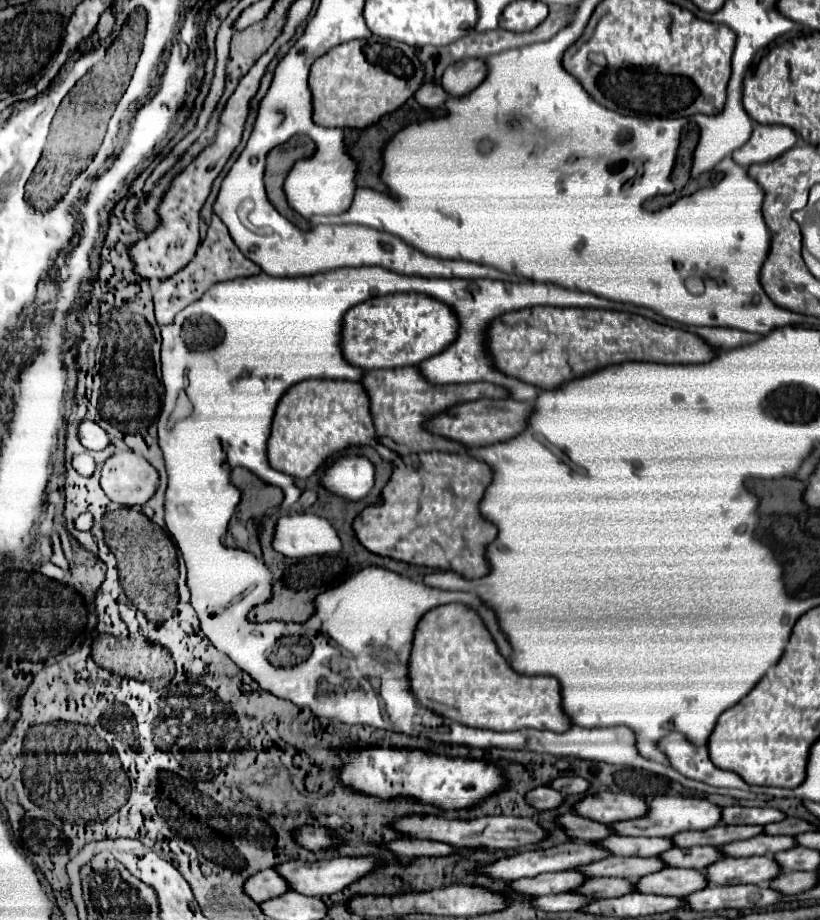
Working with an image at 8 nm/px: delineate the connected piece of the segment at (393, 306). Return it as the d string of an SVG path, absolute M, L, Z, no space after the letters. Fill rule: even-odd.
M416 292L386 294L370 298L346 312L342 352L350 364L364 370L416 366L446 350L458 338L458 330L458 316L448 304Z

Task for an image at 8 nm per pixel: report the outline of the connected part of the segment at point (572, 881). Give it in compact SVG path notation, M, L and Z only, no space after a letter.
M564 870L564 872L554 872L554 874L540 874L536 878L514 880L512 888L524 894L532 894L532 896L544 896L544 894L572 892L578 886L582 886L586 880L590 878L578 870Z

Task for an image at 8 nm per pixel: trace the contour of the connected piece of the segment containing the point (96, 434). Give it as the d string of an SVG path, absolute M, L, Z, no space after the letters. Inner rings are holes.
M84 422L80 424L80 442L88 450L104 450L110 444L110 438L96 422Z

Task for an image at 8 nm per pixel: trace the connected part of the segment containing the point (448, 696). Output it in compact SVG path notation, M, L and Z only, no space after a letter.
M458 602L434 608L420 620L410 656L410 684L426 708L472 728L538 728L552 732L572 728L572 720L562 706L560 682L554 676L524 676L514 672L496 648L480 614Z

